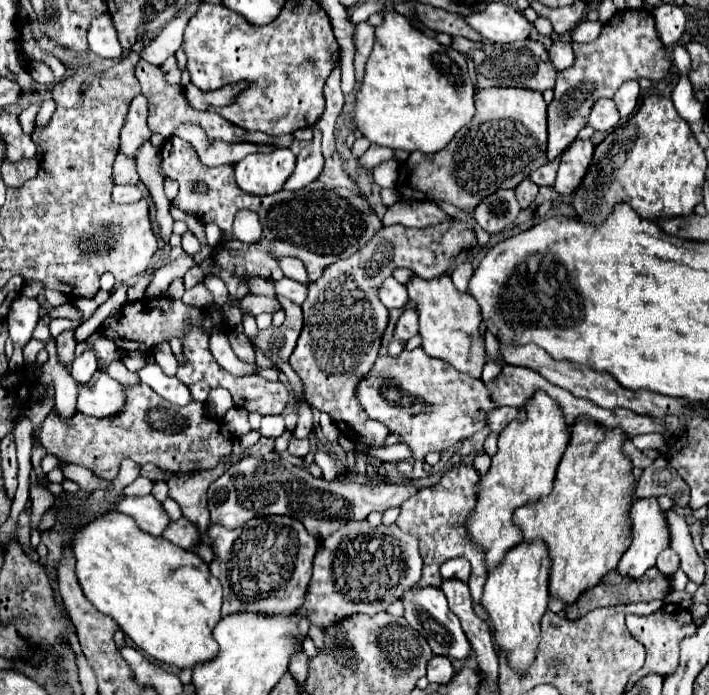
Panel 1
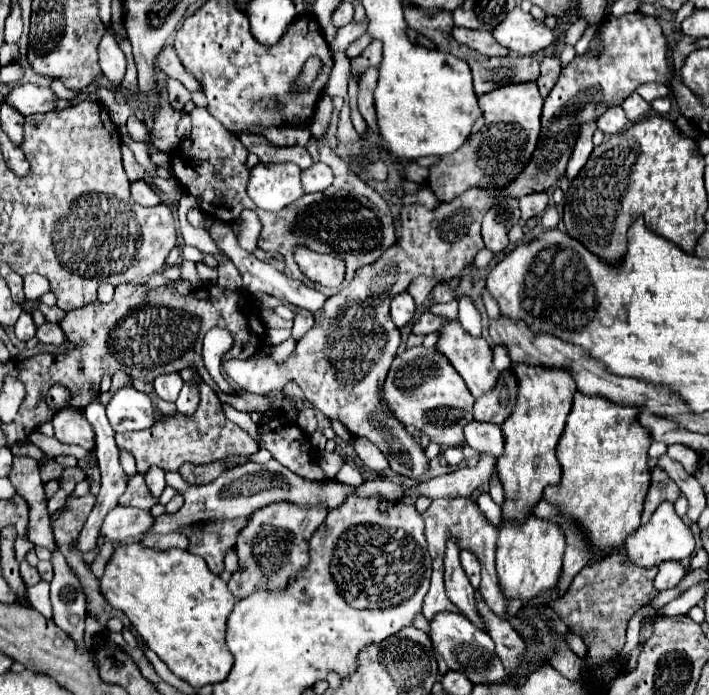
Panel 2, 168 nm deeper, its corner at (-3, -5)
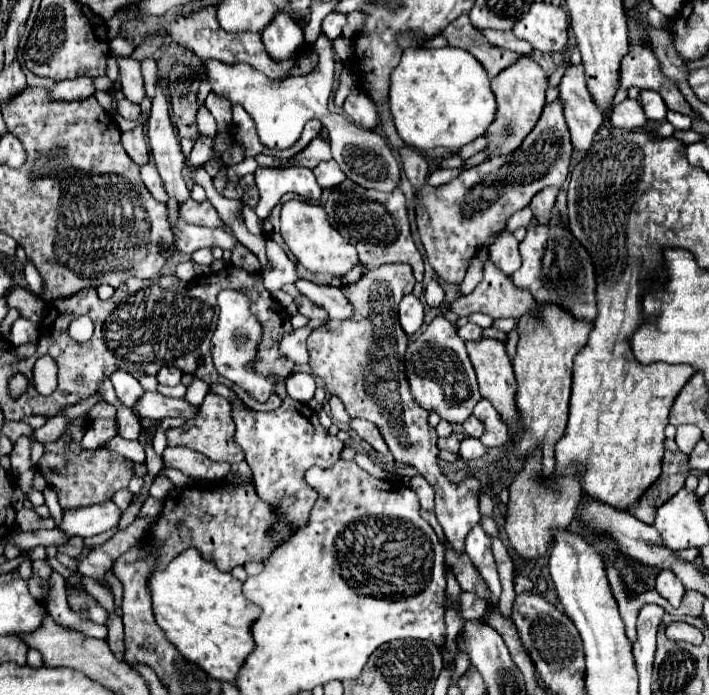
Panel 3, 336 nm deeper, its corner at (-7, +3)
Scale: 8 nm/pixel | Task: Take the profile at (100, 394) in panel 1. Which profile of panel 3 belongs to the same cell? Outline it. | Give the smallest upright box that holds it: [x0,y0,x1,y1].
[134,391,198,419]

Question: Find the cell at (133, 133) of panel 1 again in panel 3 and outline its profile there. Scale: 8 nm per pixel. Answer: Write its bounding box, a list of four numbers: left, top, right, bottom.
[116,99,140,121]

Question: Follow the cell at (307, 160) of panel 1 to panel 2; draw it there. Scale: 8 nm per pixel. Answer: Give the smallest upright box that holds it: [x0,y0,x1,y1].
[302,163,332,193]

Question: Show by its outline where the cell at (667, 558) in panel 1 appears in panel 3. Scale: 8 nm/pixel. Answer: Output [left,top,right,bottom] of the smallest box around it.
[654,571,684,607]

